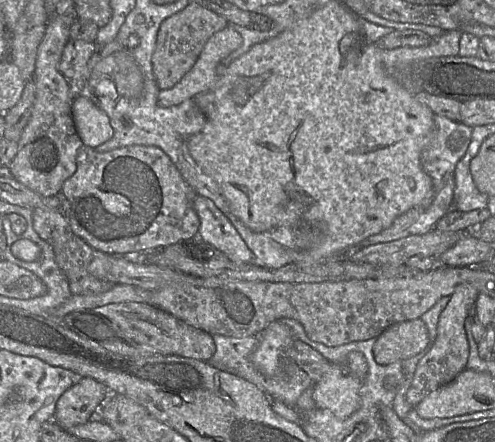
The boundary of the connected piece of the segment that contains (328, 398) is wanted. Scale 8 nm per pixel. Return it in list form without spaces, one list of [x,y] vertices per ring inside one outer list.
[[[352,351],[347,357],[347,369],[332,365],[313,386],[317,409],[328,409],[345,419],[361,406],[359,388],[367,374],[367,363],[362,353]]]

